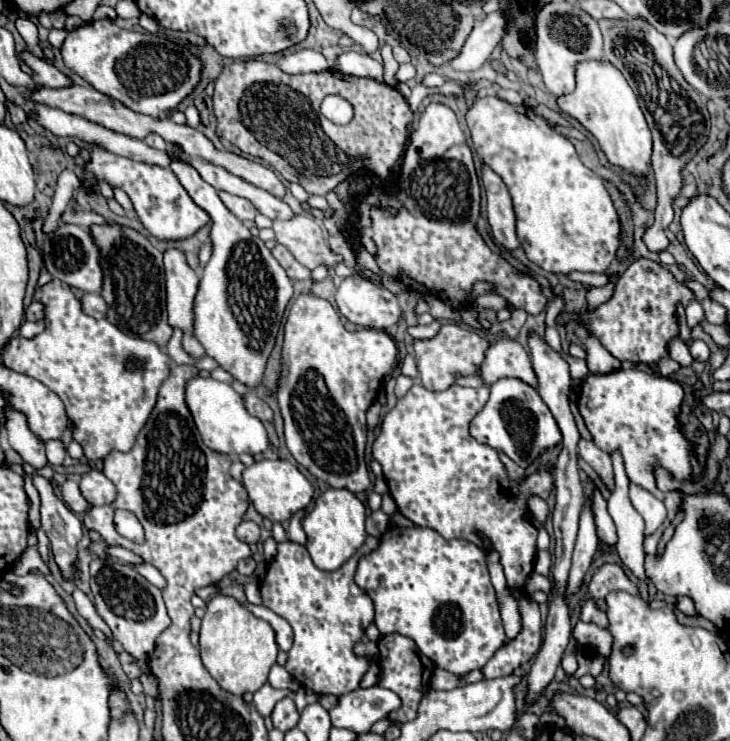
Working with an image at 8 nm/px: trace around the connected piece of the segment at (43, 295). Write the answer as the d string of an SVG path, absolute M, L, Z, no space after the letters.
M51 279L47 285L35 287L35 301L45 309L45 331L33 339L13 337L1 355L5 367L41 381L63 399L73 439L83 447L89 461L103 459L113 449L123 453L129 451L155 407L161 383L169 375L169 355L165 355L153 341L125 335L107 319L85 315L81 301L61 281Z

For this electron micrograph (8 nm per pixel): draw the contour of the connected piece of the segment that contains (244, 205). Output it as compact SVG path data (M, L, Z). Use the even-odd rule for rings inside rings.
M221 191L219 197L221 197L221 201L225 203L225 207L227 207L233 215L237 215L241 221L253 221L253 219L255 219L257 209L251 205L251 201L241 199L241 197L237 197L237 195L231 195L231 193L225 193L225 191Z

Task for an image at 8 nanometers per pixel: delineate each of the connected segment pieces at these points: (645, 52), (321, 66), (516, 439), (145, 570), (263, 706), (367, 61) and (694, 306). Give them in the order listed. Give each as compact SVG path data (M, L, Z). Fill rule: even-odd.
M603 19L599 21L599 27L605 39L605 45L603 45L605 59L617 65L617 69L625 75L631 89L637 93L639 105L653 133L651 167L655 171L655 181L657 181L657 209L655 209L655 223L651 231L645 233L643 241L649 251L661 253L669 245L665 229L673 221L673 199L683 187L681 169L707 141L709 127L711 127L709 111L705 103L701 103L699 93L679 73L673 61L671 43L667 41L667 37L655 31L647 21L631 19L623 23L623 21Z
M301 49L301 51L295 51L291 55L281 55L277 59L277 67L289 75L297 75L297 73L325 71L325 69L329 69L329 63L325 61L325 57L319 51Z
M505 377L491 385L487 405L471 421L471 435L497 451L505 451L521 467L529 467L541 451L561 443L561 431L537 389L515 377Z
M143 563L143 565L137 565L135 567L147 581L151 581L155 587L159 587L159 589L165 589L165 579L163 579L163 575L153 567L153 565L149 565L149 563Z
M265 683L265 685L253 695L253 703L255 703L255 707L259 709L259 713L261 713L263 717L267 717L267 715L273 711L275 703L277 703L279 699L283 699L285 695L287 695L285 691L273 689L269 683Z
M347 51L341 53L335 63L331 65L333 71L345 73L345 75L357 75L357 77L373 77L377 81L383 81L383 65L377 63L375 59L371 59L365 53L357 53L357 51Z
M691 299L691 301L687 303L687 325L689 325L689 327L695 327L703 317L705 317L705 313L703 313L701 301Z

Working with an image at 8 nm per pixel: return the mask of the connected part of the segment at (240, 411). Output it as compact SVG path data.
M195 377L187 381L187 405L195 419L195 425L203 437L203 443L219 453L227 453L231 457L249 453L253 457L265 453L269 449L269 439L265 441L263 423L247 413L243 405L243 397L233 391L231 385L215 381L213 377Z

